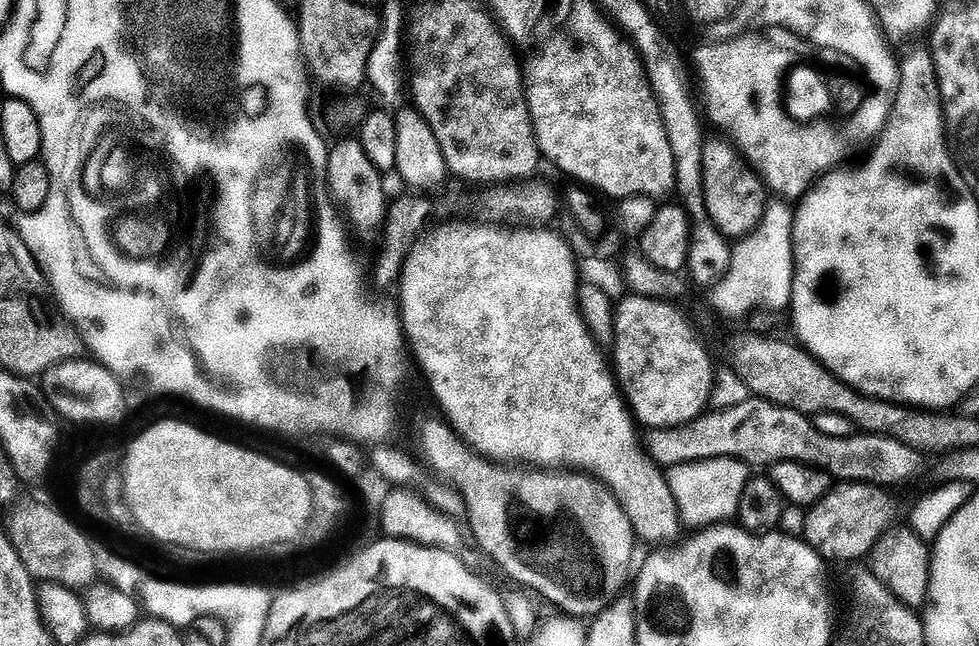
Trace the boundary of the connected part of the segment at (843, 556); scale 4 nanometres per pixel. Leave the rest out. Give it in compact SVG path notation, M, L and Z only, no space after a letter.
M840 482L829 487L828 492L816 504L807 509L805 518L805 530L802 539L805 544L809 544L814 551L824 557L825 561L832 560L852 560L848 562L860 562L869 555L872 547L893 531L896 520L896 504L892 501L891 491L875 484L854 484L851 482Z

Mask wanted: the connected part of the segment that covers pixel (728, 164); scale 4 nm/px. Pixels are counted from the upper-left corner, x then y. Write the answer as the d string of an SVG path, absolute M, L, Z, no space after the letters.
M709 139L704 145L704 194L711 227L723 234L729 241L736 242L750 235L760 225L760 219L764 217L764 209L770 203L770 196L756 169L749 165L731 143L728 144L723 144L720 140L710 141Z

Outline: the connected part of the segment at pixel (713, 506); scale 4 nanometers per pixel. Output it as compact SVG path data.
M728 457L673 465L667 473L668 485L679 506L680 518L685 527L704 530L727 523L736 516L742 490L748 484L750 473L743 461Z

